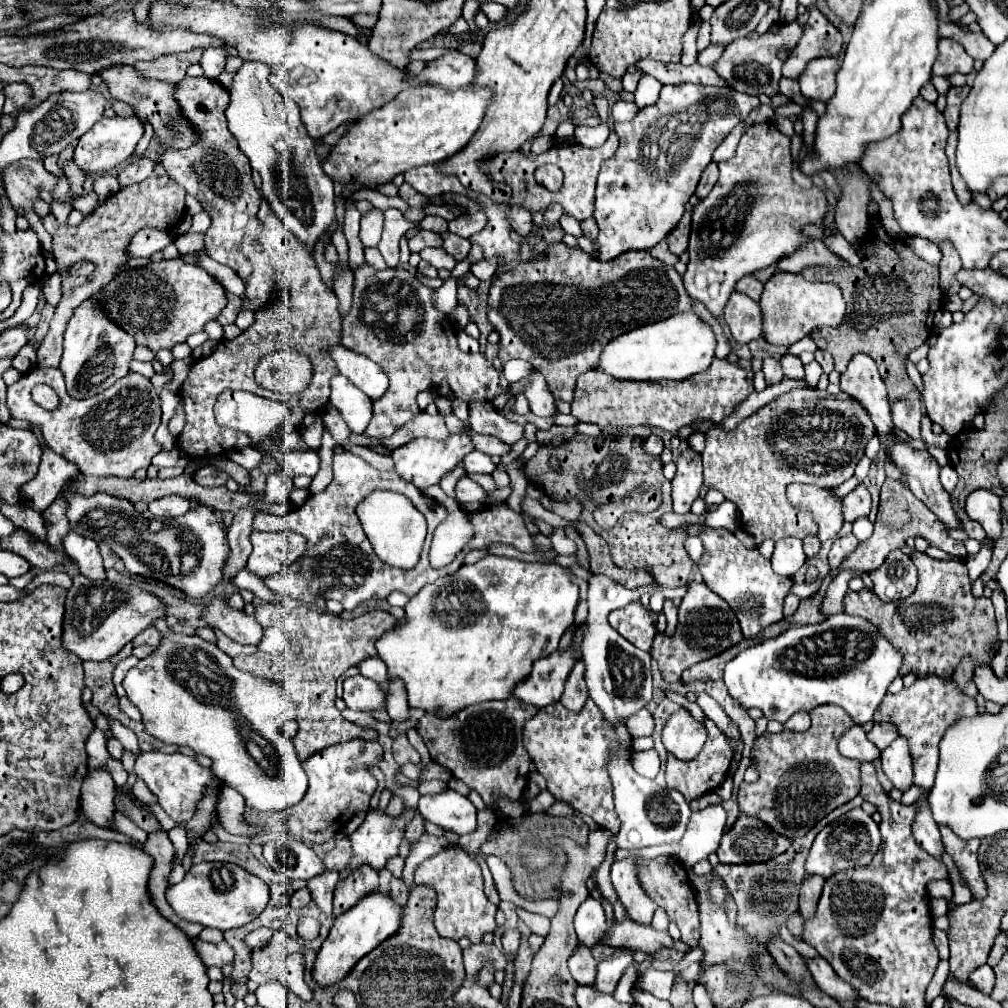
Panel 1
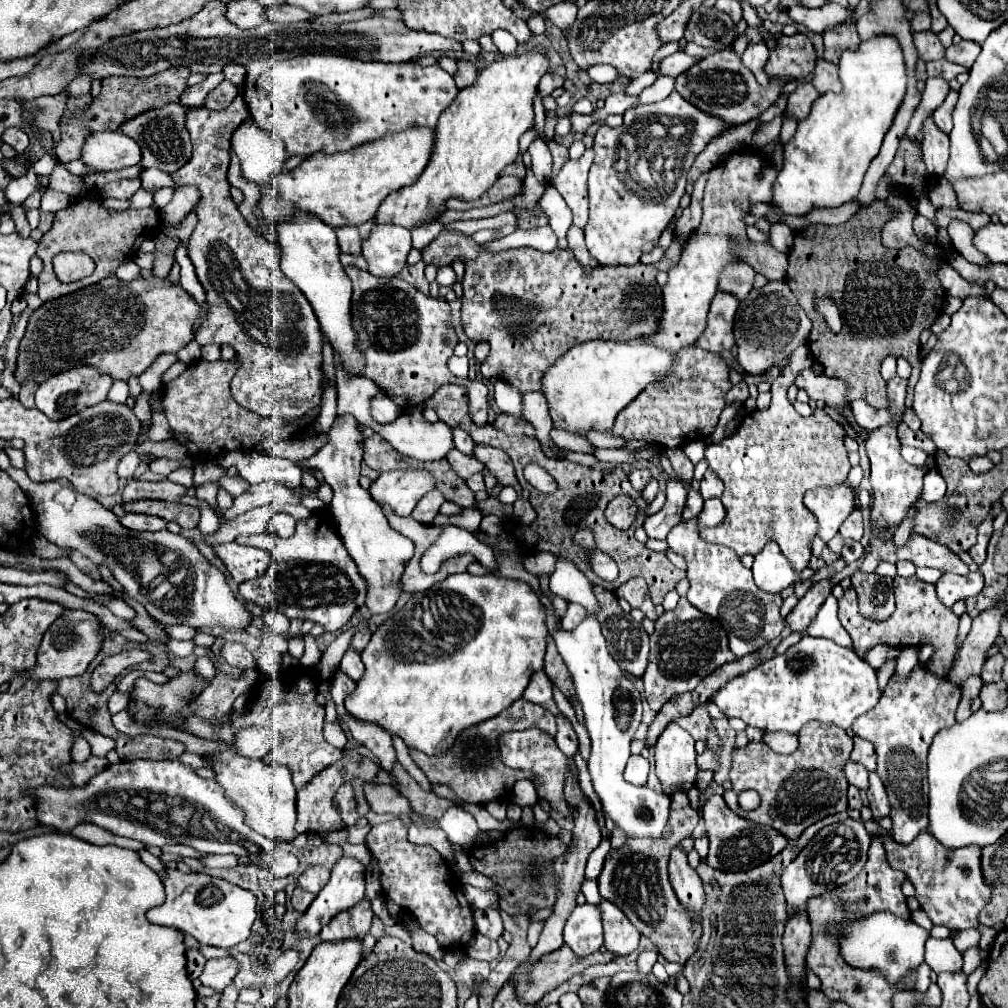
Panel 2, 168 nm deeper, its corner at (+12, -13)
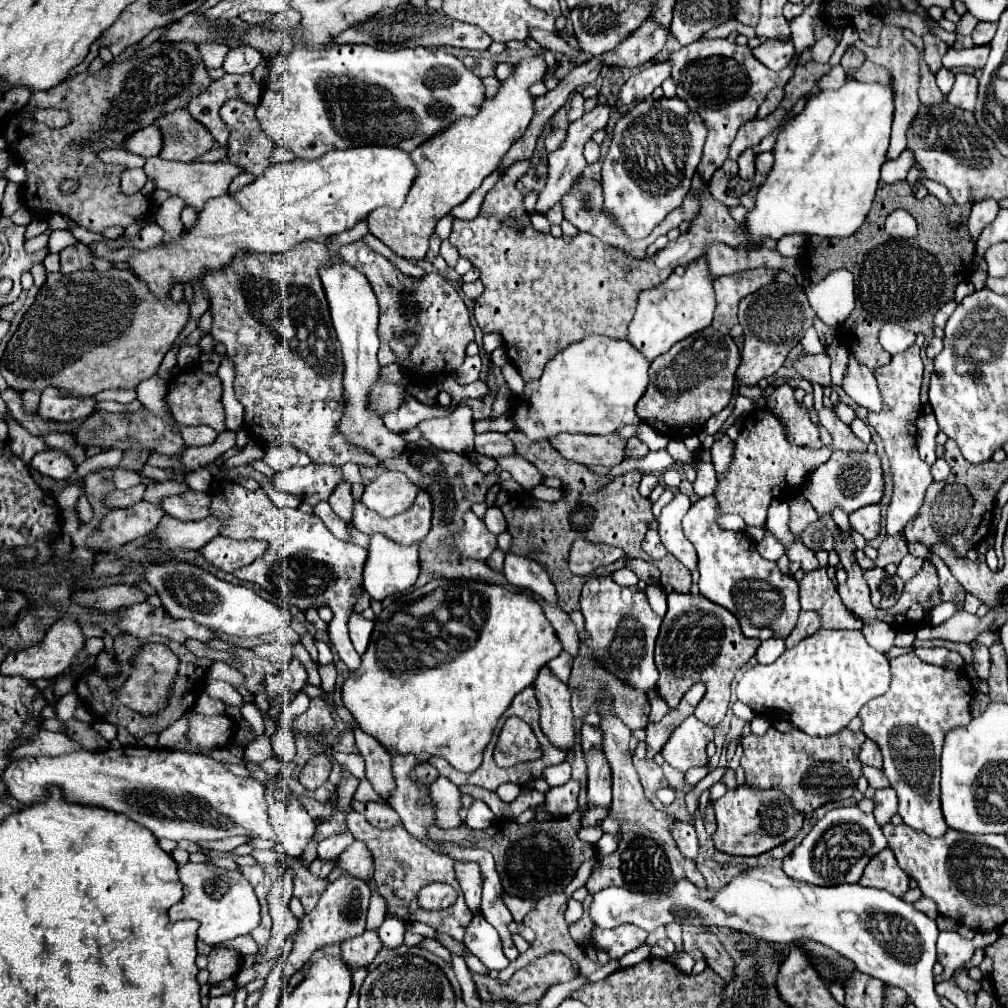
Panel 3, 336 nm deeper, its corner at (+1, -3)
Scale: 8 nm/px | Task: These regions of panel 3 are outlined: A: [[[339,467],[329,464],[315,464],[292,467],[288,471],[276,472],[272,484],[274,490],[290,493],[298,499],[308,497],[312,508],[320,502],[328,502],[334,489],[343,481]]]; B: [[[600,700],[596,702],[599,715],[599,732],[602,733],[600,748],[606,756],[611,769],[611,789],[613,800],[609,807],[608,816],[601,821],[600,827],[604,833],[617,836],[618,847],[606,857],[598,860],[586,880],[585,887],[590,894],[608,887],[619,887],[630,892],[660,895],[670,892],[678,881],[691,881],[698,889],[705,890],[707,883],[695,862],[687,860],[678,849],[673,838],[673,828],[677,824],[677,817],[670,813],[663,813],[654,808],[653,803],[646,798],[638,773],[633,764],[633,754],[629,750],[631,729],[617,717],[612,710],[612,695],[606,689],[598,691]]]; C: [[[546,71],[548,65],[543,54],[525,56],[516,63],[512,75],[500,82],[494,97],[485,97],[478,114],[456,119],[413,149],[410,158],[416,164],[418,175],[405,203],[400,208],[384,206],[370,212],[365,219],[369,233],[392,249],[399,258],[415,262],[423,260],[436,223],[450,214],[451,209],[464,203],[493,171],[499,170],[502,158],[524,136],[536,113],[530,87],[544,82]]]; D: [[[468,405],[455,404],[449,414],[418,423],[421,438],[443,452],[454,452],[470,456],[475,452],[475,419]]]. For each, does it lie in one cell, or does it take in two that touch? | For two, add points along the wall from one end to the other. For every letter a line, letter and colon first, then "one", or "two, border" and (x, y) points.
A: one
B: one
C: one
D: one

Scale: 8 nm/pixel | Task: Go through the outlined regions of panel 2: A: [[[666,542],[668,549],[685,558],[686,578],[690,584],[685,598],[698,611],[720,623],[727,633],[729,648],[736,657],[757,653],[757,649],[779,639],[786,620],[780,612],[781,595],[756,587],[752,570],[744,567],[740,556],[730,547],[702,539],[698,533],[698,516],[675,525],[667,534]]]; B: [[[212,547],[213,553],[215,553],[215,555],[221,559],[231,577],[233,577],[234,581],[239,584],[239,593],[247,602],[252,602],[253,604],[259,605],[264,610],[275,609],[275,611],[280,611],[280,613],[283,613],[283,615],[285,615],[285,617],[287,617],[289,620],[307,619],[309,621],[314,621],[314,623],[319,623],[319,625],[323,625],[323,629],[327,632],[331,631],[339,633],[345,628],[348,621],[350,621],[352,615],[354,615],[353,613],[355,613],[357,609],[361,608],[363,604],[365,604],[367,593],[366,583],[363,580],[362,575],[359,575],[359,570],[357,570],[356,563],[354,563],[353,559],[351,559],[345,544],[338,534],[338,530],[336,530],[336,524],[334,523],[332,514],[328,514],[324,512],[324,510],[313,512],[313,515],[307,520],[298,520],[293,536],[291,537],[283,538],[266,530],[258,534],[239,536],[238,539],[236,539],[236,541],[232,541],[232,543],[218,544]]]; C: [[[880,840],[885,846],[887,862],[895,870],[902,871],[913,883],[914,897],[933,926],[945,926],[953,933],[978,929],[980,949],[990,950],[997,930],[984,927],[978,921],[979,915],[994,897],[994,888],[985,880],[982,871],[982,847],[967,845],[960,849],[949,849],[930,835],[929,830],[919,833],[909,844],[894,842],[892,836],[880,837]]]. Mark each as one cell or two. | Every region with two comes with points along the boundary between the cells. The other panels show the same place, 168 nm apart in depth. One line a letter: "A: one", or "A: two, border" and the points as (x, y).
A: one
B: two, border (235, 542), (264, 548), (271, 560), (259, 577), (243, 580), (239, 584)
C: one

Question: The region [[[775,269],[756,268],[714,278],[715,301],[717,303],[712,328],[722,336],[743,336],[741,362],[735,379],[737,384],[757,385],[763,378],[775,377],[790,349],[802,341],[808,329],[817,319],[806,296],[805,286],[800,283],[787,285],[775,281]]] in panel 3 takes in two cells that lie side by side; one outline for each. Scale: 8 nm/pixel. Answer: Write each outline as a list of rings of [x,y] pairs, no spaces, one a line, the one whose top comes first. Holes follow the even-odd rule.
[[[756,268],[714,278],[717,305],[711,326],[715,332],[733,339],[743,336],[743,329],[737,316],[740,300],[770,283],[776,275],[775,269]]]
[[[772,280],[767,285],[740,300],[738,320],[743,329],[741,362],[735,379],[737,384],[757,385],[763,378],[775,377],[790,349],[802,341],[808,329],[817,319],[806,296],[805,286],[800,283],[787,285]]]

